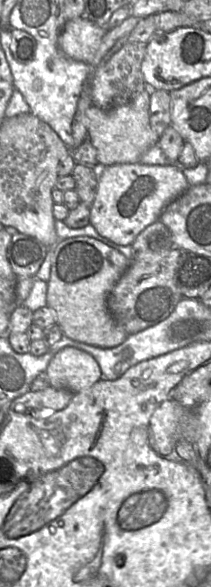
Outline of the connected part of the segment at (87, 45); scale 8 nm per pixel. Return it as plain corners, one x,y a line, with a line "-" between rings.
83,16
71,19
62,29
58,46
69,58
91,65
106,32

